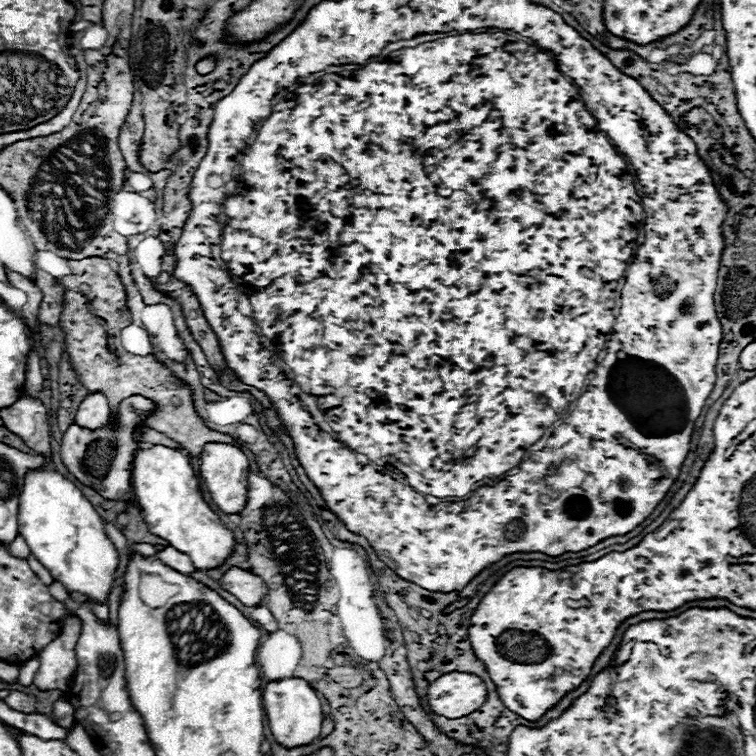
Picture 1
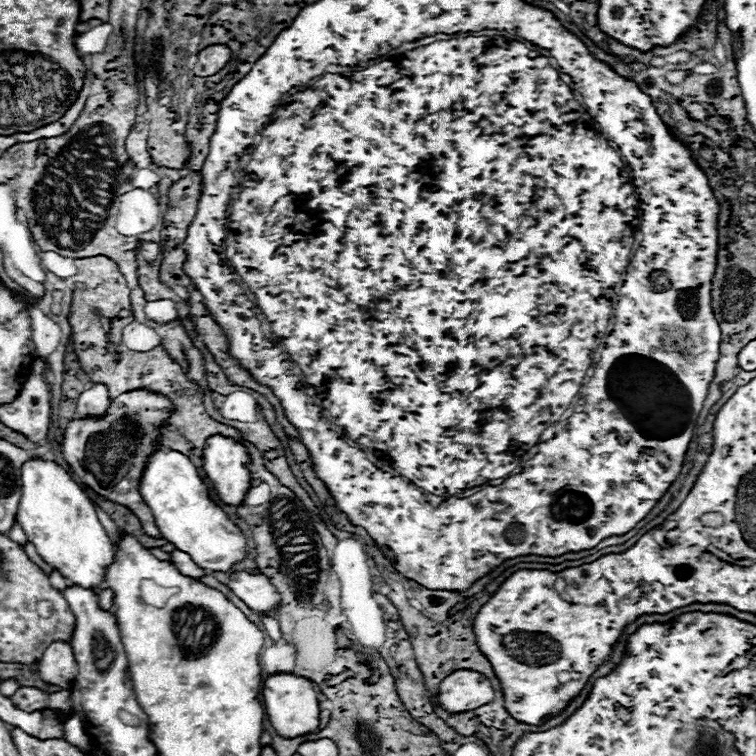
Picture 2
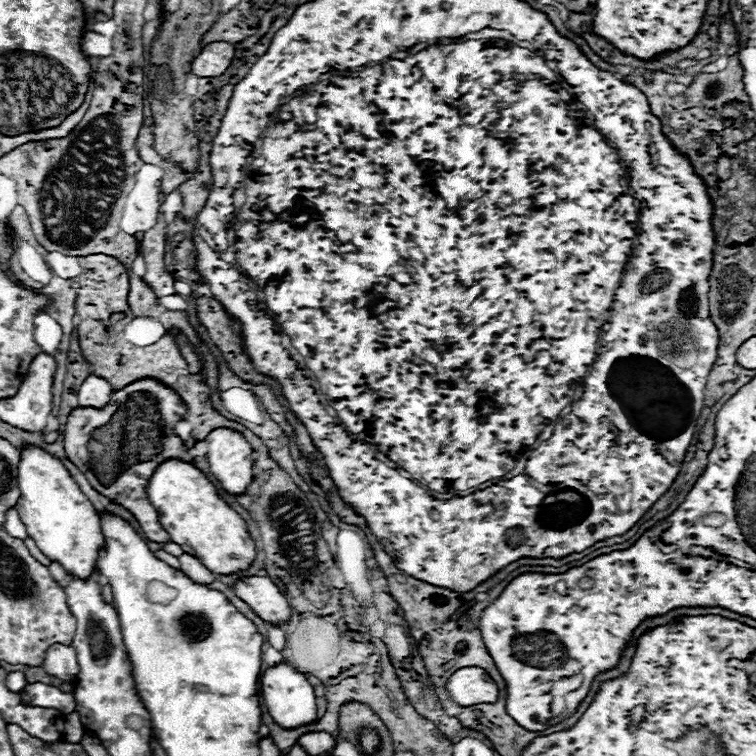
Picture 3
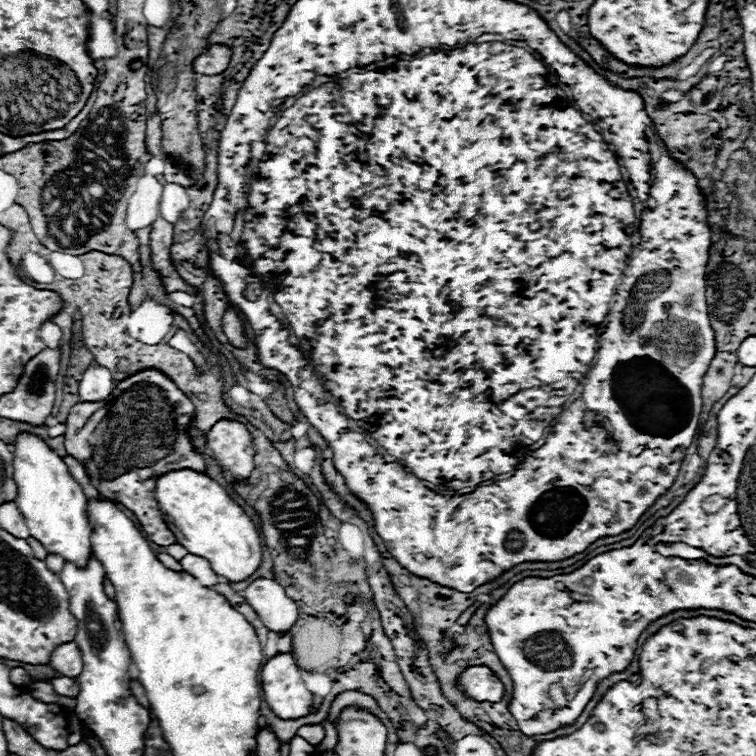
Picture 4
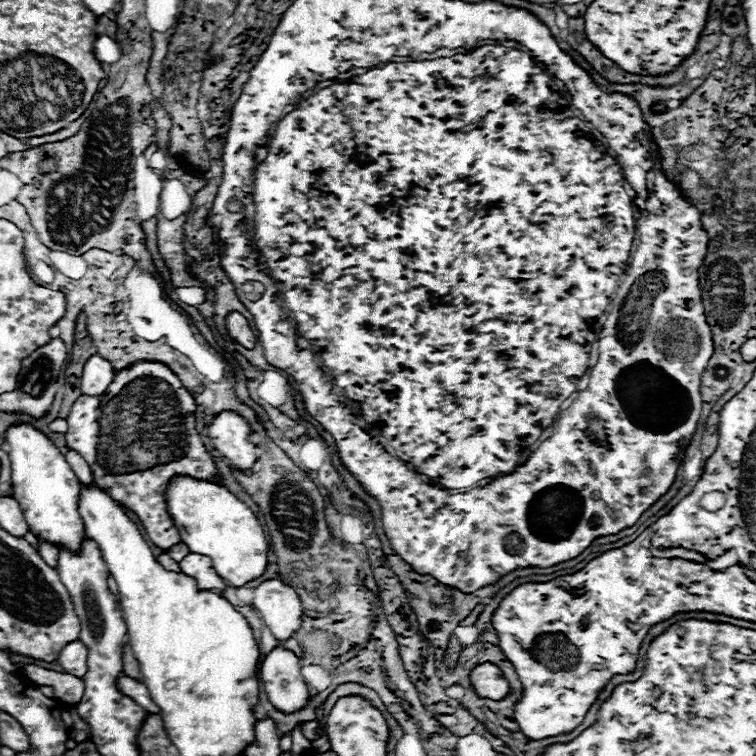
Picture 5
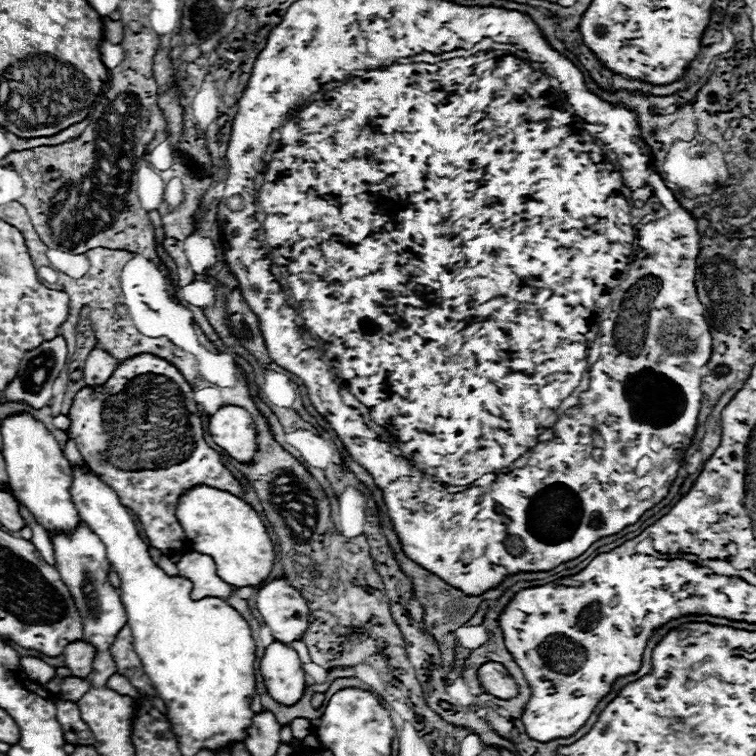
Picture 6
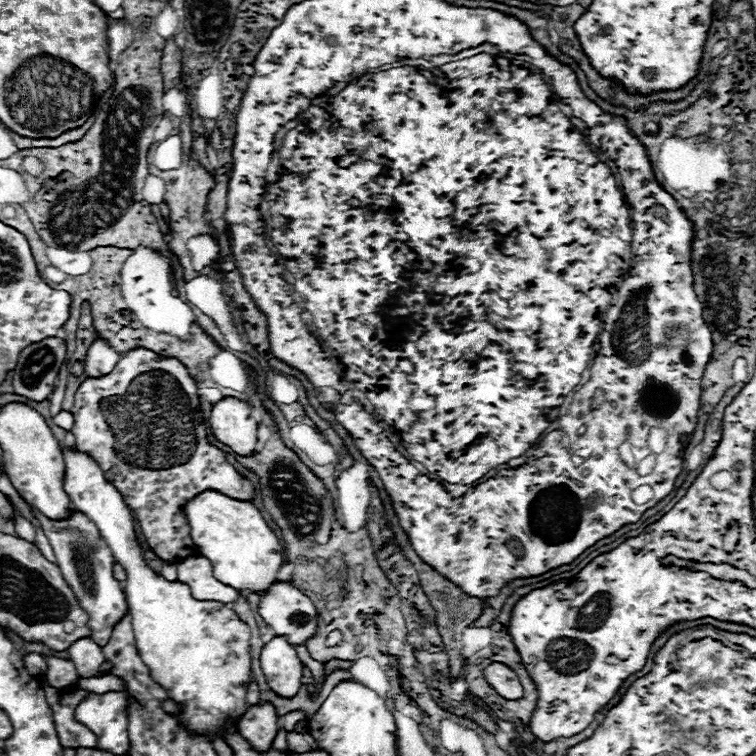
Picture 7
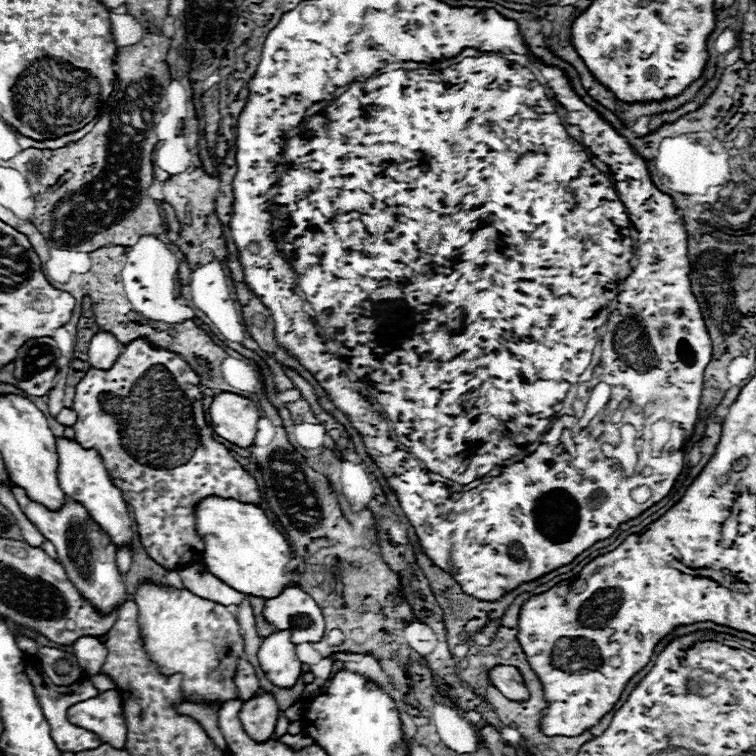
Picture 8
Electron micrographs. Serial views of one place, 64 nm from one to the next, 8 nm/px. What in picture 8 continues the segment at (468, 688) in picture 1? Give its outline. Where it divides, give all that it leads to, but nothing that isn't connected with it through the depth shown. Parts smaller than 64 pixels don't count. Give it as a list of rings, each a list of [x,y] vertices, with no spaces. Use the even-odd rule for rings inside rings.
[[[496,666],[490,670],[492,684],[508,698],[516,702],[524,702],[530,698],[530,692],[524,684],[524,678],[518,668],[514,666]]]

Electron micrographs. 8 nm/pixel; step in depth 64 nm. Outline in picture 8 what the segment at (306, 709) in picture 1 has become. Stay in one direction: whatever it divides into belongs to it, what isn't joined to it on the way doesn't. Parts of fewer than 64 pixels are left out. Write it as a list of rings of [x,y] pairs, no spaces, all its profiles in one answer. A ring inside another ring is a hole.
[[[288,630],[272,632],[262,640],[258,662],[268,680],[282,688],[294,686],[302,674],[302,662],[296,656],[296,644],[290,642]]]

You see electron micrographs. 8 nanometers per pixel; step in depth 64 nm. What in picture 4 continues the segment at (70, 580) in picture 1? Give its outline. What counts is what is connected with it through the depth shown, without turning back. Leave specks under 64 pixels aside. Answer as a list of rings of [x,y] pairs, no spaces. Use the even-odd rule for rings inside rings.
[[[22,432],[16,436],[12,446],[14,482],[18,488],[14,502],[24,516],[30,536],[42,542],[48,552],[60,554],[64,560],[70,560],[76,566],[84,566],[92,552],[92,526],[86,516],[86,496],[80,484],[70,474],[62,456],[58,456],[42,438]]]

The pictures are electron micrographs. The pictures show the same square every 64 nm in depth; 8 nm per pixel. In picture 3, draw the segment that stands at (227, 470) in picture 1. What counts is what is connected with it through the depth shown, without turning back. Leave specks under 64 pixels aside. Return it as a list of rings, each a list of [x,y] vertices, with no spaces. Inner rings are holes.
[[[216,428],[206,438],[212,474],[228,494],[242,494],[252,480],[252,446],[232,428]]]

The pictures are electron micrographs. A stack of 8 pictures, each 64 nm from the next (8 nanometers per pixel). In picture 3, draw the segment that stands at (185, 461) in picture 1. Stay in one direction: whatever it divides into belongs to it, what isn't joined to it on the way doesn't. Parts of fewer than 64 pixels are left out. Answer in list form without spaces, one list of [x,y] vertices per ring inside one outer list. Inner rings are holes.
[[[166,460],[150,478],[146,492],[172,542],[180,544],[184,552],[200,558],[210,572],[222,576],[240,574],[256,560],[256,544],[250,538],[246,522],[222,500],[216,486],[196,466],[180,460]]]

